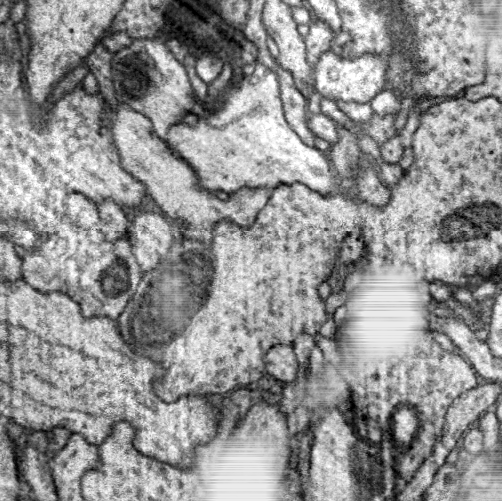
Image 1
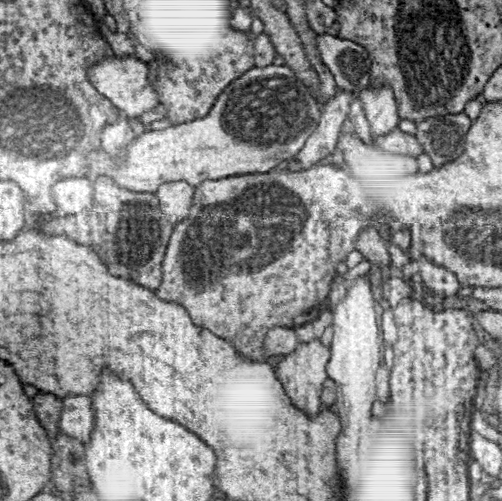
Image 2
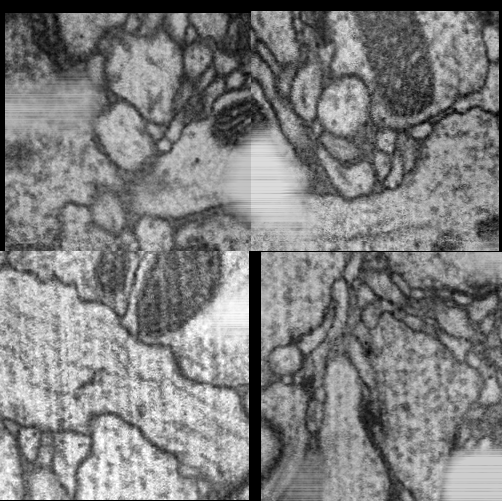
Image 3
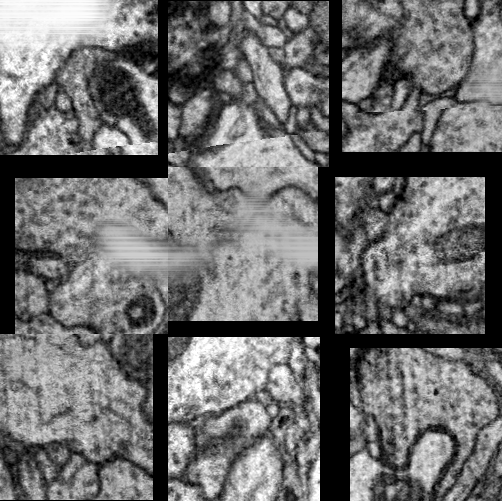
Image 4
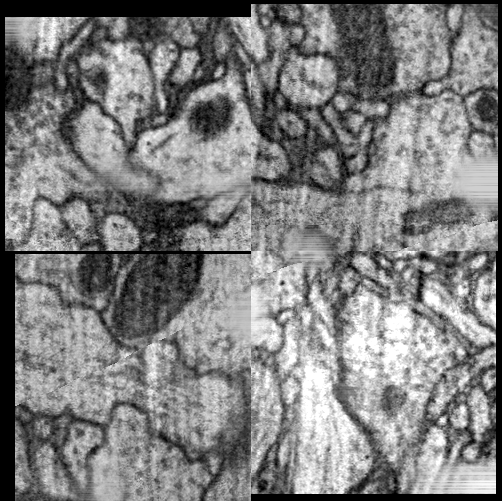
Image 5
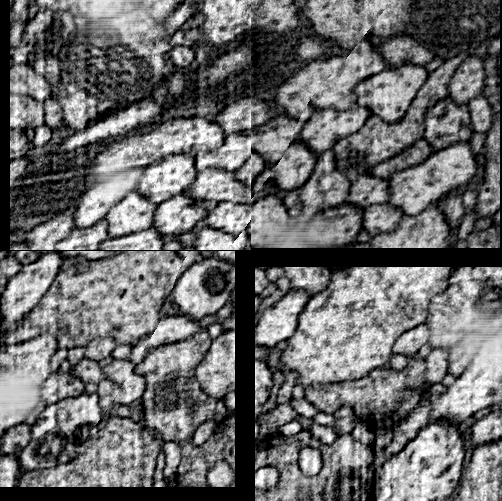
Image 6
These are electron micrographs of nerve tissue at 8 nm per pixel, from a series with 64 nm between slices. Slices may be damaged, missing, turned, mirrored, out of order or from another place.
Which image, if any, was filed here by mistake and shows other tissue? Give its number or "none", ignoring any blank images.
6

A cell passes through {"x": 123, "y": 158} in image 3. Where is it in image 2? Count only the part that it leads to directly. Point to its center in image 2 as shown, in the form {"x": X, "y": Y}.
{"x": 123, "y": 79}

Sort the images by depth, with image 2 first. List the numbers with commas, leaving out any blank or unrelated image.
2, 3, 5, 1, 4

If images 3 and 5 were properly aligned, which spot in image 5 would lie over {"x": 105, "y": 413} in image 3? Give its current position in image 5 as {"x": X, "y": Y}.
{"x": 116, "y": 400}

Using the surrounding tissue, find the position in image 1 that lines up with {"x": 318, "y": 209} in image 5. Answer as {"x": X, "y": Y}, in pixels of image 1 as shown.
{"x": 356, "y": 215}

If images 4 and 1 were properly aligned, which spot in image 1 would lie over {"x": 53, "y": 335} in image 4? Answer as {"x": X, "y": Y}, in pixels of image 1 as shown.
{"x": 55, "y": 318}

